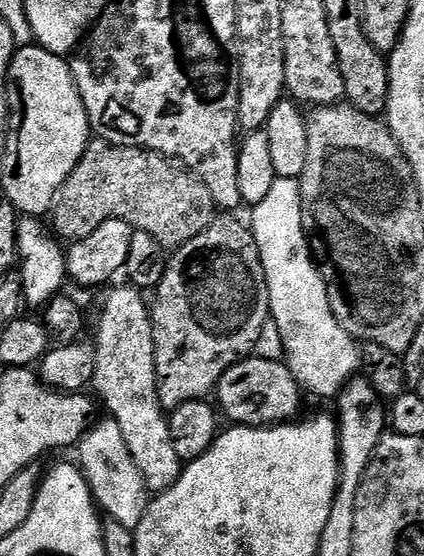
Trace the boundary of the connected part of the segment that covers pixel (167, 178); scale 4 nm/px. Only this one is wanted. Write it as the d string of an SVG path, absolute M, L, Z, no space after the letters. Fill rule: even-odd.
M95 138L88 144L81 162L77 162L73 174L69 174L55 196L49 220L53 228L55 223L54 231L64 241L67 239L67 242L89 238L89 234L93 234L93 230L97 230L97 226L101 226L106 220L123 220L132 229L153 234L153 238L157 238L157 242L165 250L174 250L197 238L197 234L208 228L216 216L217 205L211 191L207 189L206 182L190 168L180 166L174 159L162 156L159 152L149 152L146 148L126 148Z

